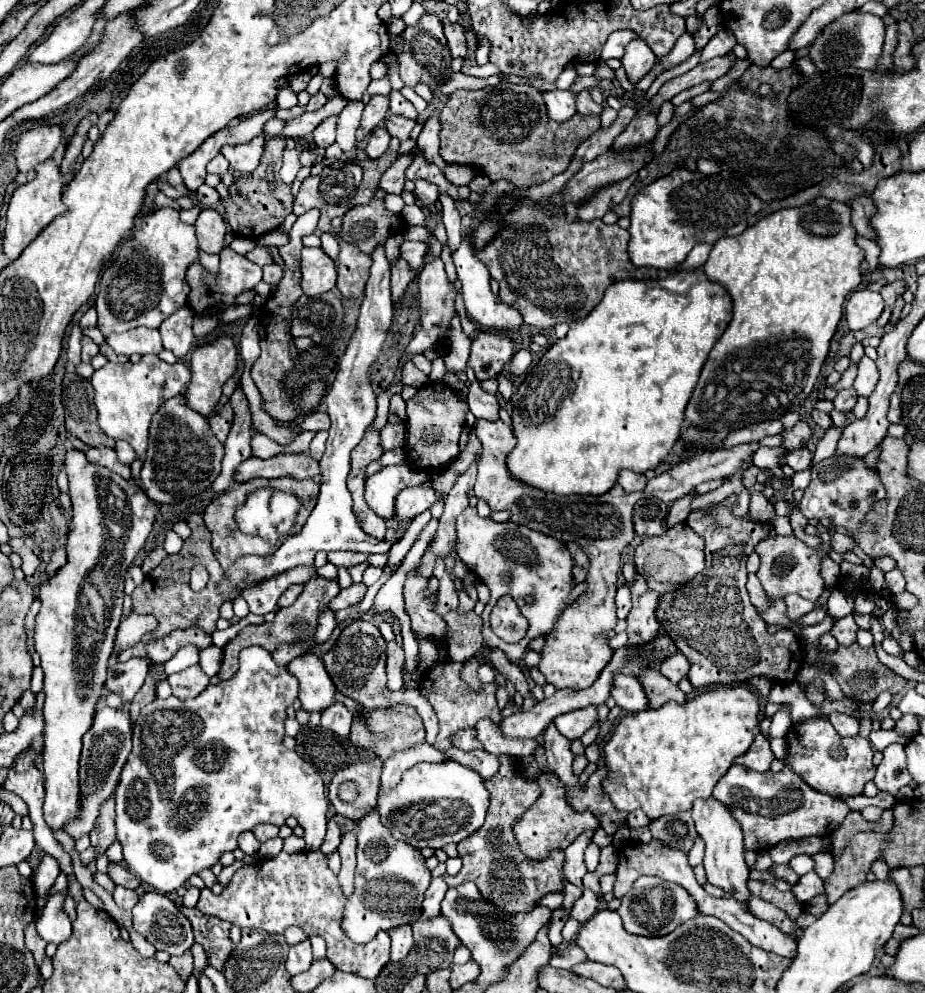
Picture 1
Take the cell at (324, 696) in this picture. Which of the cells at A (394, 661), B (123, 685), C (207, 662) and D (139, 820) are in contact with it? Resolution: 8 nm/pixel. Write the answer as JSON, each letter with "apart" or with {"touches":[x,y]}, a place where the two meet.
{"A":"apart","B":"apart","C":"apart","D":{"touches":[296,678]}}

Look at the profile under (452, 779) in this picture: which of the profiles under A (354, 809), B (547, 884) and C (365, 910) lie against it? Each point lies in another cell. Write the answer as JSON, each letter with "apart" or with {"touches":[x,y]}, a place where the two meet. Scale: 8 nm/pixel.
{"A":{"touches":[376,797]},"B":{"touches":[485,814]},"C":{"touches":[392,833]}}

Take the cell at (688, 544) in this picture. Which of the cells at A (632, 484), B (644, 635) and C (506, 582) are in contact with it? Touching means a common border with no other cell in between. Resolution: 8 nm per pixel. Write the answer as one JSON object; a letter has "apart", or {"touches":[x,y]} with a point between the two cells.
{"A":"apart","B":{"touches":[648,585]},"C":"apart"}

